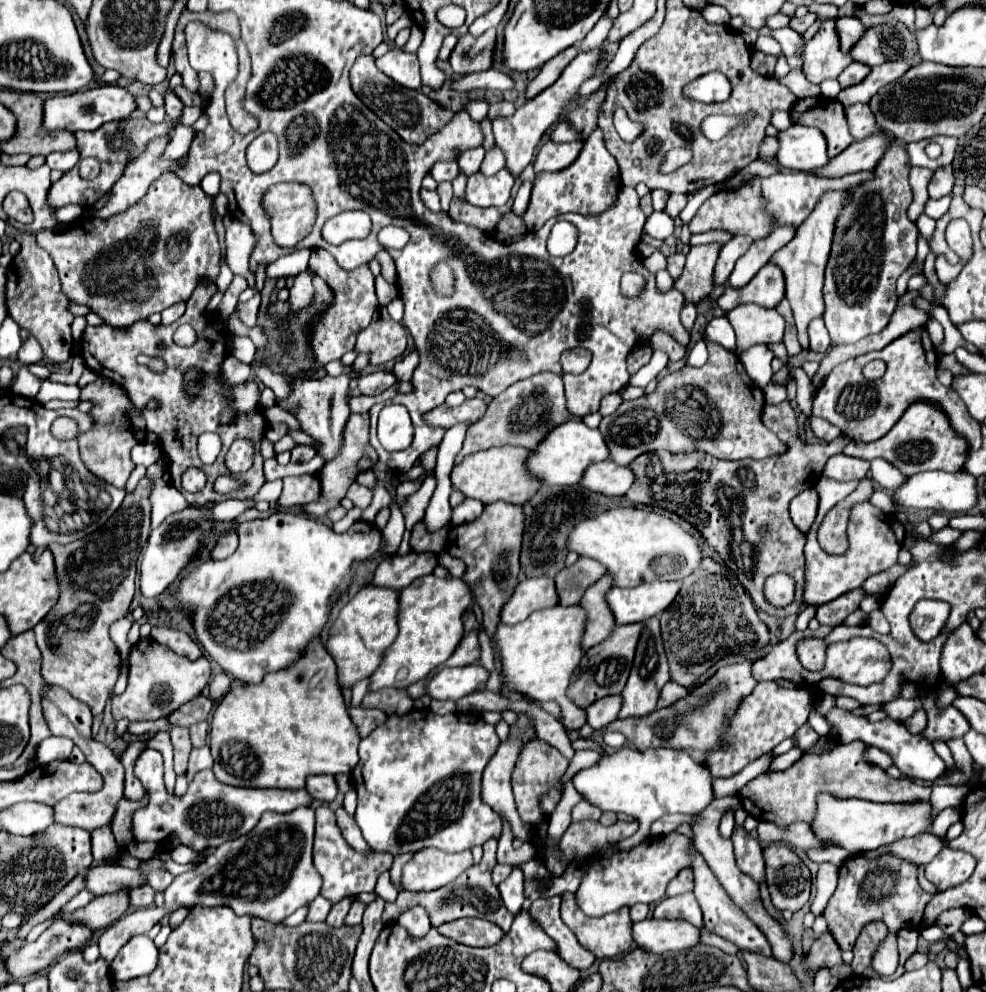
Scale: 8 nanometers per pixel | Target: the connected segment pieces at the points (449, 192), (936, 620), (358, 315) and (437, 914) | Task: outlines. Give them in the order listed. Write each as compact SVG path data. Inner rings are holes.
M441 183L437 187L437 193L441 197L441 211L449 211L449 203L451 203L451 197L453 197L453 189L451 189L451 183Z
M919 601L909 615L909 625L921 641L928 642L941 633L949 611L947 601Z
M313 249L309 257L309 269L321 277L325 277L325 283L333 289L335 301L333 305L323 313L321 321L315 323L315 343L317 343L317 361L321 365L329 363L331 359L341 359L347 351L355 347L357 333L371 323L371 317L377 309L377 297L375 297L375 277L367 265L361 265L353 271L345 271L337 265L337 261L325 249ZM313 257L313 267L311 267Z
M489 839L485 845L483 845L483 859L479 865L473 865L469 867L463 875L459 875L453 883L441 887L441 889L435 889L435 891L429 891L429 893L409 893L409 891L401 891L397 901L395 903L387 903L385 905L385 911L383 911L383 921L385 923L395 923L399 919L399 915L407 909L407 907L413 907L413 905L421 905L425 907L425 911L429 913L431 917L431 925L433 927L439 927L443 923L449 923L449 921L455 921L459 917L479 917L479 919L487 919L495 925L499 925L505 933L511 929L511 923L513 923L513 913L507 911L507 907L503 905L501 901L501 895L499 895L499 889L497 885L491 881L491 867L495 867L497 859L495 859L495 851L497 851L497 841L495 839Z

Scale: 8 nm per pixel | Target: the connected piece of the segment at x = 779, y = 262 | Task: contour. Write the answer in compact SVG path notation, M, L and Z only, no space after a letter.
M831 191L831 193L823 195L819 205L809 215L809 219L799 227L799 231L791 239L791 243L781 247L769 259L769 263L775 263L783 271L785 297L791 303L791 309L795 315L795 325L799 331L799 343L803 349L809 349L807 323L815 317L821 317L825 311L825 307L823 307L823 271L825 271L829 251L831 251L831 237L833 237L833 229L835 229L835 219L839 217L839 211L843 209L843 205L847 201L843 195L845 195L845 191Z

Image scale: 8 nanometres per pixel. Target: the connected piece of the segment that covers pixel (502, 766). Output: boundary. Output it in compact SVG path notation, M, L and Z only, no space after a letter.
M519 715L517 719L517 725L511 727L511 739L501 743L497 753L493 755L493 759L489 761L489 765L485 767L483 771L483 783L481 783L481 799L483 803L487 803L501 819L505 819L509 825L511 825L511 831L513 831L513 837L521 839L521 841L531 841L531 827L527 827L527 823L523 823L519 819L519 813L515 811L515 801L513 801L513 789L511 789L511 773L513 773L513 767L515 767L515 761L521 753L521 747L535 739L535 731L533 731L533 725L531 721L525 717L525 715Z

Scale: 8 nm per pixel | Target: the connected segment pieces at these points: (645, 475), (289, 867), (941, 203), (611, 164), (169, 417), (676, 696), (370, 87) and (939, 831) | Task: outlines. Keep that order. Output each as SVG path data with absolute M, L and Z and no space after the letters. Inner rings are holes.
M783 401L779 405L765 405L763 413L761 413L761 421L773 429L777 433L779 439L783 439L783 443L787 445L787 451L775 457L767 457L763 461L753 461L753 459L745 459L745 461L719 461L707 453L679 453L673 455L669 451L661 451L661 453L643 453L639 455L635 461L631 461L631 471L635 475L635 483L631 485L631 491L627 491L627 501L631 503L651 503L657 507L663 507L675 515L679 515L681 519L689 521L705 539L705 543L721 557L723 563L727 563L727 567L737 575L739 583L745 587L745 591L749 591L749 595L753 597L753 601L759 605L759 609L763 609L769 615L775 617L787 617L791 613L795 613L799 609L799 605L803 603L803 583L805 583L805 557L803 557L803 545L805 545L805 533L801 533L791 517L789 517L789 501L799 495L803 489L809 489L815 485L817 477L823 473L825 461L837 453L843 451L843 447L851 441L843 435L839 435L837 439L833 439L831 443L803 443L799 437L799 425L797 425L797 417L793 407L789 407L789 401ZM651 485L657 487L665 487L665 485L679 485L679 491L651 491ZM767 525L769 531L767 535L761 533L761 527ZM773 573L787 573L795 579L795 599L789 607L785 609L773 609L769 605L769 601L763 595L763 583L769 575Z
M299 807L287 815L269 811L257 823L251 835L243 835L231 843L223 843L193 871L177 875L165 891L165 903L155 909L135 909L123 915L117 923L101 933L101 957L111 963L119 949L135 935L149 933L167 913L181 907L191 909L195 905L231 907L237 915L253 915L271 923L283 923L293 911L313 901L321 889L321 877L313 867L313 833L315 811L311 807Z
M949 195L941 197L941 199L929 199L925 205L925 213L933 219L939 219L939 215L943 215L949 209L949 201L951 201Z
M595 129L585 141L583 151L579 153L579 159L575 159L571 167L565 167L563 171L553 171L553 173L551 171L537 173L527 211L521 215L521 219L525 221L529 231L533 229L539 231L539 227L543 227L547 219L569 211L581 213L581 215L601 215L603 211L615 205L619 187L621 187L619 165L615 163L615 157L605 149L603 131Z
M203 283L201 287L195 289L195 293L191 295L191 299L187 301L187 311L185 315L175 321L173 325L169 327L163 327L163 325L151 325L149 321L139 321L139 323L133 323L131 327L109 327L109 325L101 325L101 327L93 327L89 325L83 333L83 339L81 339L81 357L83 361L87 363L87 367L103 377L109 377L113 379L117 385L121 385L131 401L143 411L145 415L145 421L147 421L147 429L153 431L153 433L159 433L161 435L161 449L167 453L169 457L169 473L171 473L171 479L173 479L173 485L177 489L181 489L181 477L183 473L189 469L189 467L199 467L201 471L205 471L207 475L207 485L199 491L199 493L183 493L191 503L219 503L219 499L213 499L215 493L213 491L213 481L223 475L223 459L225 459L225 453L227 453L227 447L235 441L235 439L247 439L253 443L253 449L255 449L255 455L253 455L253 465L249 471L245 471L243 475L237 475L237 479L243 479L247 481L247 485L235 493L231 493L231 497L235 499L253 499L257 495L257 491L265 485L265 475L263 475L263 457L259 453L259 441L261 437L265 435L265 429L267 429L267 421L259 409L259 387L253 379L237 385L237 387L223 387L217 383L217 377L219 377L219 367L221 367L221 361L225 359L225 335L221 331L215 329L215 325L211 323L211 319L207 317L205 309L207 309L207 303L209 299L215 295L217 287L215 285L209 285L209 283ZM183 323L189 323L195 333L197 333L197 343L193 347L179 347L175 341L173 341L173 333L177 331L177 325L183 325ZM205 329L209 329L211 333L211 341L207 341L207 333ZM137 355L157 355L157 357L163 357L165 363L167 363L167 371L165 373L153 373L149 367L145 365L139 365L137 363ZM177 369L199 369L203 373L203 391L199 391L197 397L189 397L185 395L183 391L177 391L175 387L175 371ZM227 389L233 393L235 397L235 403L231 403L231 407L235 407L237 411L237 423L235 425L219 425L219 411L221 411L221 405L227 401L221 391ZM149 401L157 401L159 403L159 409L145 409ZM205 431L213 431L221 437L221 443L223 443L223 449L221 449L221 455L215 459L215 463L211 465L205 465L199 455L197 455L197 449L195 449L195 441L201 433Z
M671 681L671 683L665 683L663 691L659 693L659 703L657 703L657 707L669 707L671 703L683 699L687 693L689 693L687 687L681 687L681 685L673 683L673 681Z
M363 55L355 61L349 73L351 89L355 89L355 95L375 113L379 119L383 119L391 129L395 129L407 143L423 143L429 135L439 131L443 125L447 125L453 119L453 109L439 105L437 101L423 95L419 89L407 89L387 75L383 75L375 67L375 59L371 55Z
M949 807L949 809L943 809L939 815L937 815L937 819L933 821L933 825L931 825L931 831L937 835L937 837L945 837L945 831L953 825L953 823L957 823L961 819L961 811L957 809L957 807Z

